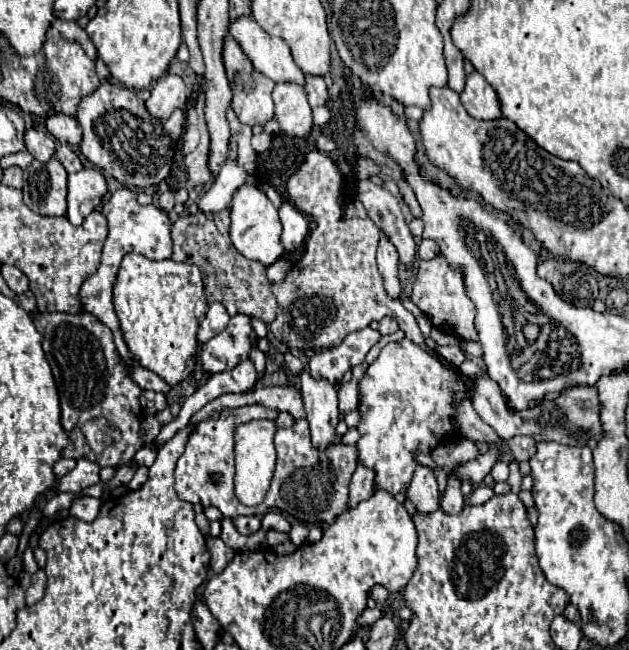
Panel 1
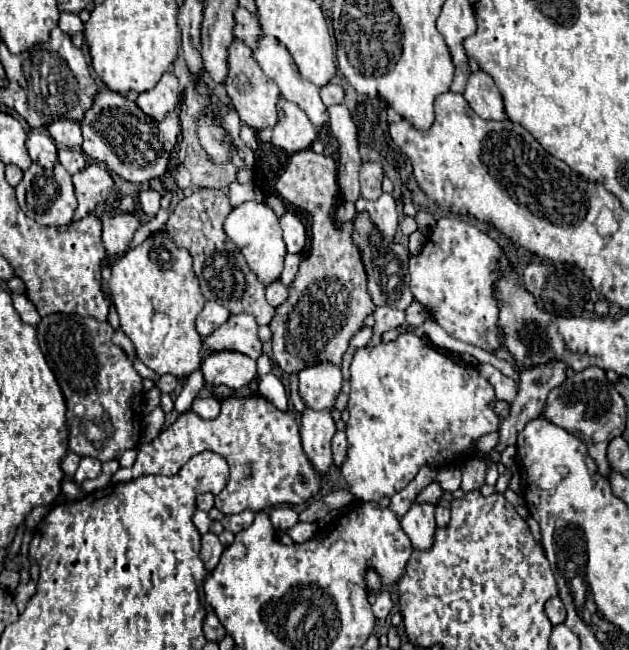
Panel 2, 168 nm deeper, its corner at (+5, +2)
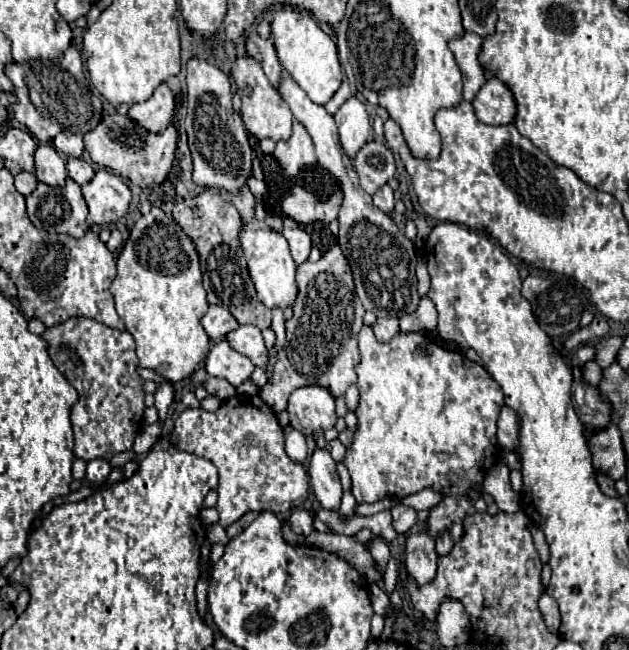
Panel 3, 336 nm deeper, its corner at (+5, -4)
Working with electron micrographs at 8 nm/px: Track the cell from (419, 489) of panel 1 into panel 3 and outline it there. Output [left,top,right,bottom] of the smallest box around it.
[406,531,436,585]

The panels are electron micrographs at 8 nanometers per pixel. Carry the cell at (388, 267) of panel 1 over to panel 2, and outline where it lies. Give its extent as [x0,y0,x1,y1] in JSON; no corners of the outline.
[356,193,398,239]

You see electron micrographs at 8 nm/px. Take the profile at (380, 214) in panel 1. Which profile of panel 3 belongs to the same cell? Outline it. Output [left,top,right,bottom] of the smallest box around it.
[354,141,396,195]

